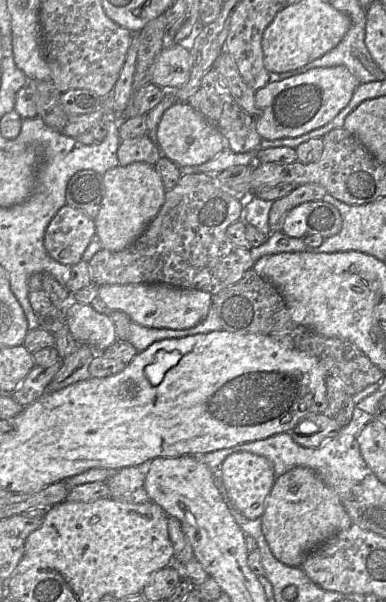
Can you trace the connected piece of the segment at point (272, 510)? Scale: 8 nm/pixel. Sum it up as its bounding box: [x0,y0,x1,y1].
[261,466,352,567]

